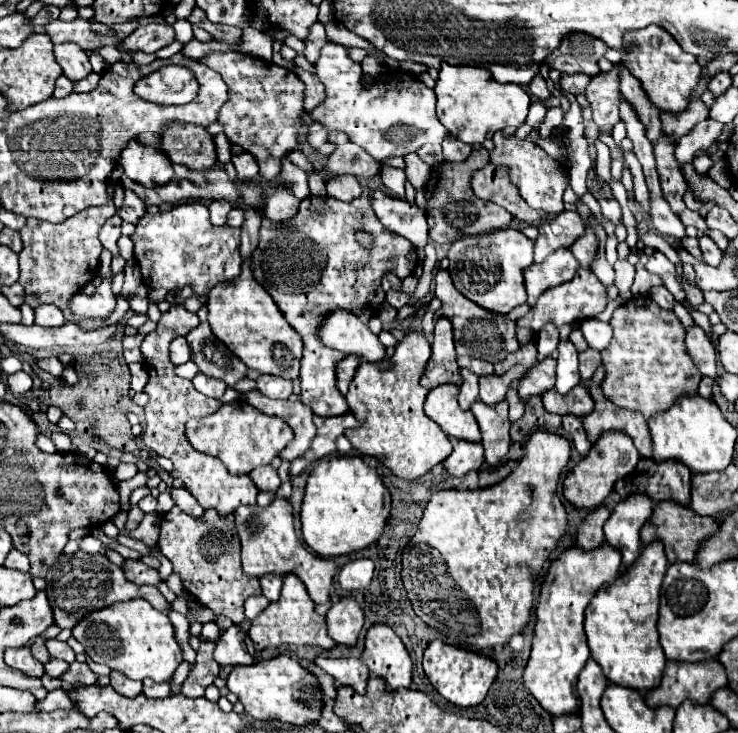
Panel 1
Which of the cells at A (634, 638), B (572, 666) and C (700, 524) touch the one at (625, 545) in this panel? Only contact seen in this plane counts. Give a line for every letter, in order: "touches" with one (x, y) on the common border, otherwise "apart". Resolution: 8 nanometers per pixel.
A: touches (634, 560)
B: touches (618, 551)
C: touches (651, 513)

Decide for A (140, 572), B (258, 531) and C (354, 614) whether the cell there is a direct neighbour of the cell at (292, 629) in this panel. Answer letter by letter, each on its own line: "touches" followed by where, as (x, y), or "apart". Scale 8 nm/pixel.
A: apart
B: touches (303, 584)
C: touches (327, 631)

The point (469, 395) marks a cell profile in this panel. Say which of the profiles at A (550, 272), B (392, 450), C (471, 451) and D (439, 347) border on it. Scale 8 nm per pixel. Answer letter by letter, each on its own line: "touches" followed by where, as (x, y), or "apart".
A: apart
B: apart
C: apart
D: touches (460, 376)

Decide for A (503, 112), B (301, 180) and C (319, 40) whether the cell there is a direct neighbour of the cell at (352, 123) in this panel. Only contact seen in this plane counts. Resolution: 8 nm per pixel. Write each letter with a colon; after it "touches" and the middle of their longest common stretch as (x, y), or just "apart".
A: touches (436, 114)
B: apart
C: touches (319, 51)

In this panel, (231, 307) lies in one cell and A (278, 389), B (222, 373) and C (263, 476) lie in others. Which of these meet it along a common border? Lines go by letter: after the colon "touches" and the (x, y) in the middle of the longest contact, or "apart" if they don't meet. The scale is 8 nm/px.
A: touches (277, 376)
B: touches (226, 346)
C: apart

